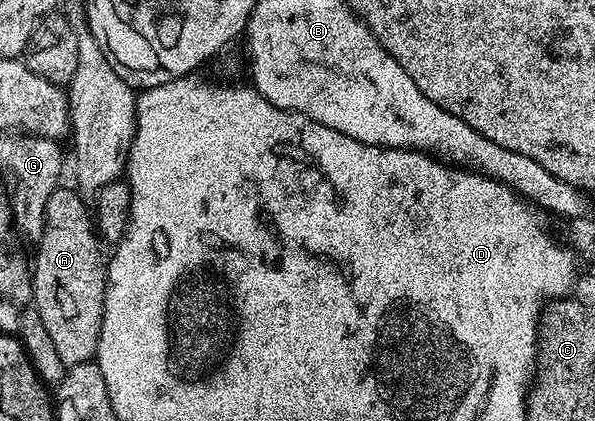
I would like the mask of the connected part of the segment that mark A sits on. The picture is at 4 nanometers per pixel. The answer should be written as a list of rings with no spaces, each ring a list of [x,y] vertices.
[[[60,185],[59,189],[49,196],[49,204],[45,204],[43,217],[43,235],[39,237],[35,254],[35,274],[33,270],[33,306],[38,310],[41,321],[45,323],[53,344],[57,344],[57,352],[67,366],[76,366],[82,362],[90,362],[95,358],[101,336],[101,320],[103,305],[107,299],[107,262],[101,239],[93,225],[93,214],[83,201],[84,195],[70,185]]]

